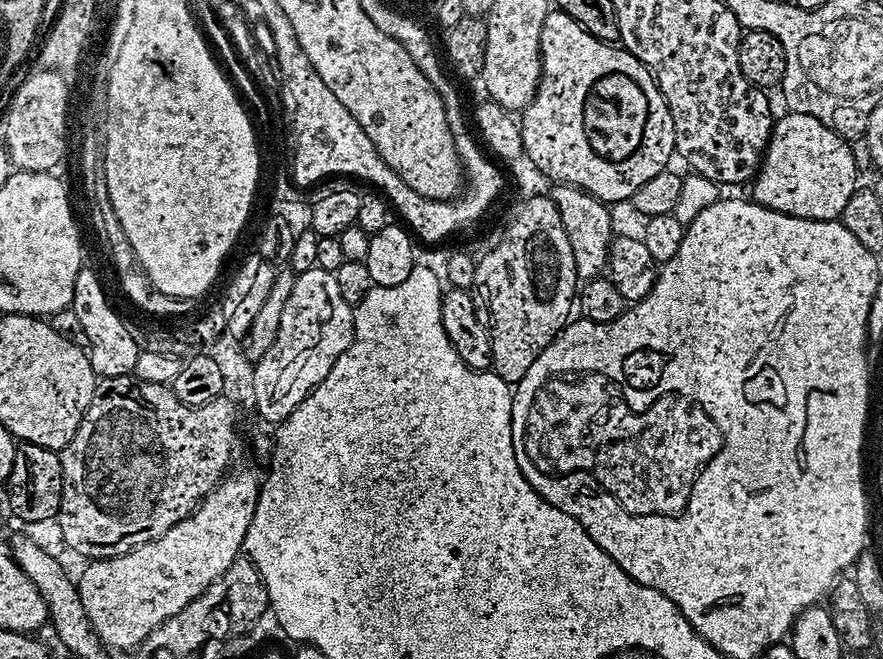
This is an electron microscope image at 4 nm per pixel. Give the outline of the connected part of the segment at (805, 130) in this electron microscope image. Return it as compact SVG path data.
M793 112L775 121L772 134L766 144L764 159L754 181L755 203L763 208L781 212L803 220L835 220L843 217L850 198L858 190L856 184L856 159L853 145L841 136L835 127L822 124L817 115Z

